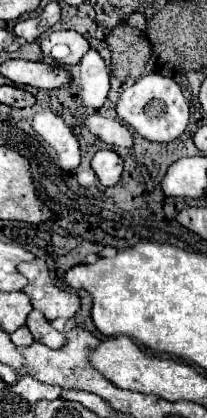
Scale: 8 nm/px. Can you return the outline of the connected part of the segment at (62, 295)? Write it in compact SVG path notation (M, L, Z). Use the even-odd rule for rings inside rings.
M44 259L20 263L18 271L28 279L28 287L24 289L24 293L30 297L32 307L38 309L48 321L58 317L70 319L80 309L78 293L56 287Z

